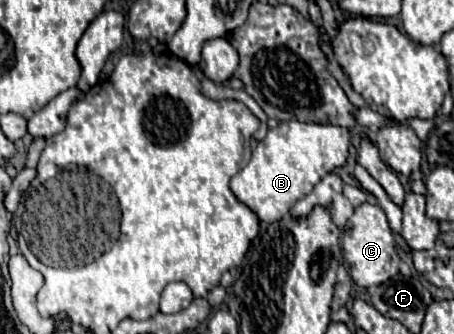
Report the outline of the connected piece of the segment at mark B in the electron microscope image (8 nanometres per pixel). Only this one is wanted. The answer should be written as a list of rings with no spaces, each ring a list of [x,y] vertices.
[[[285,121],[279,123],[275,129],[269,129],[267,137],[257,143],[249,163],[231,179],[231,191],[235,197],[245,203],[257,217],[265,223],[275,223],[283,219],[289,209],[301,197],[309,195],[313,187],[331,171],[343,167],[349,157],[349,143],[351,143],[351,129],[349,127],[335,127],[335,125],[319,125],[319,123],[301,123],[301,121]]]

